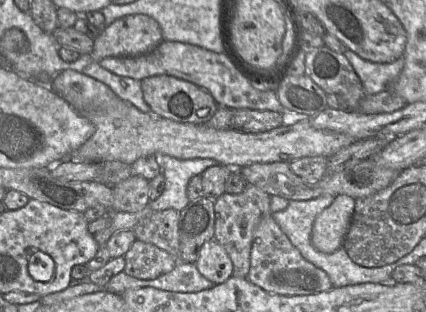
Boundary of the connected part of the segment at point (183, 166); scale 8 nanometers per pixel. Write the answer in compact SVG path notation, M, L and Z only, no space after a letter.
M154 155L165 178L165 187L162 194L154 201L149 202L153 212L166 209L181 211L189 203L187 185L196 175L201 175L207 168L219 165L210 158L196 158L180 160L168 155Z

